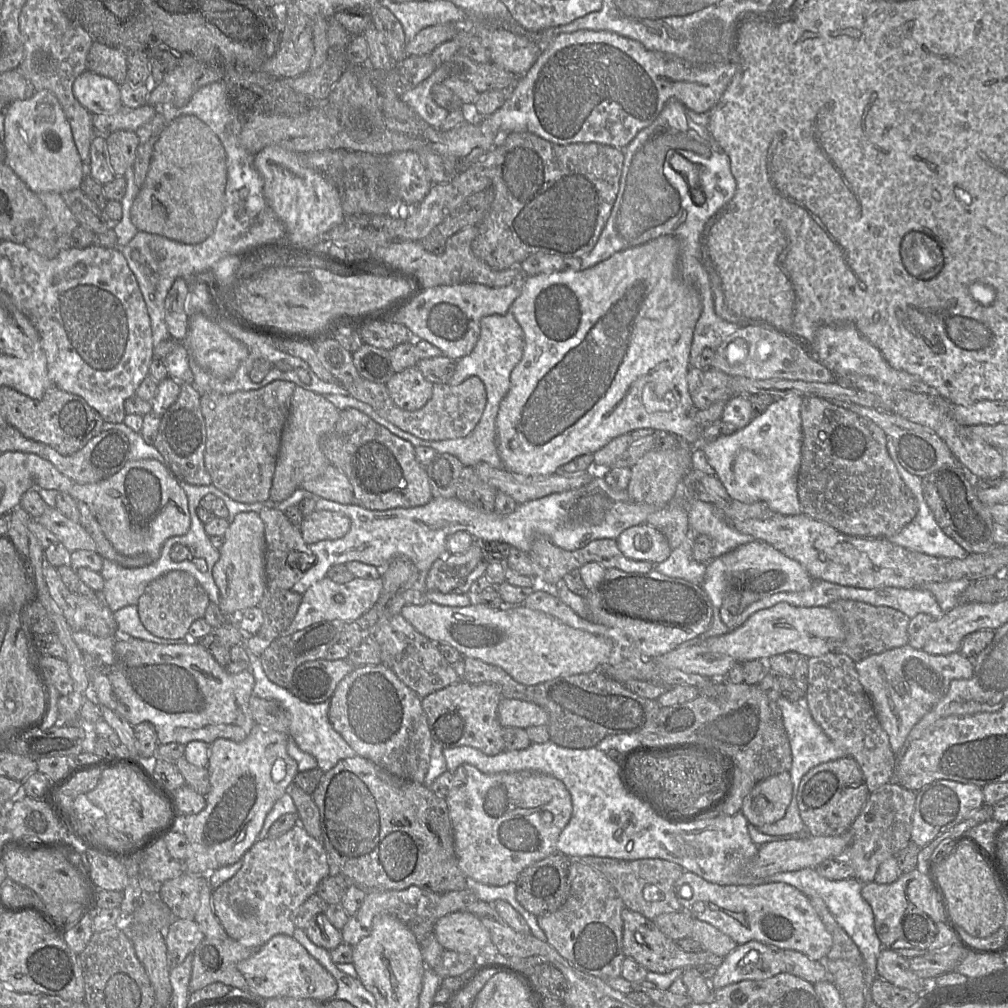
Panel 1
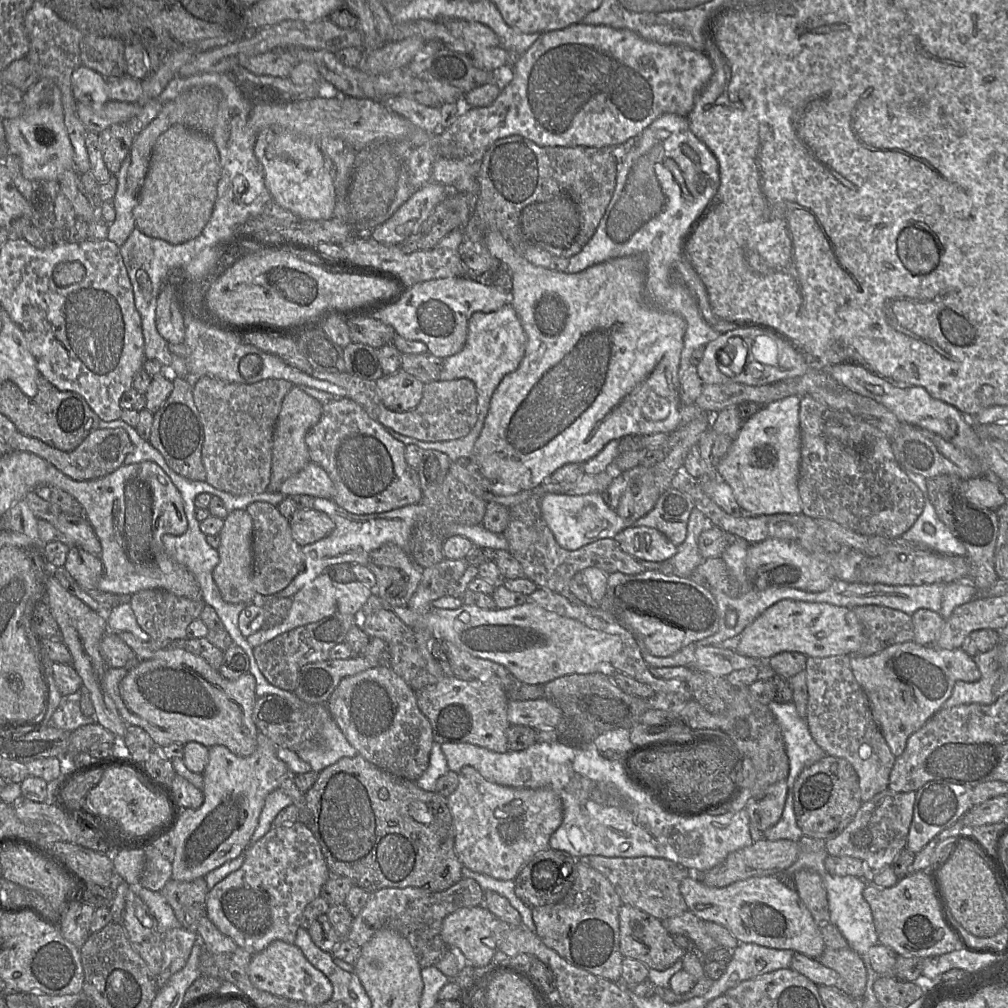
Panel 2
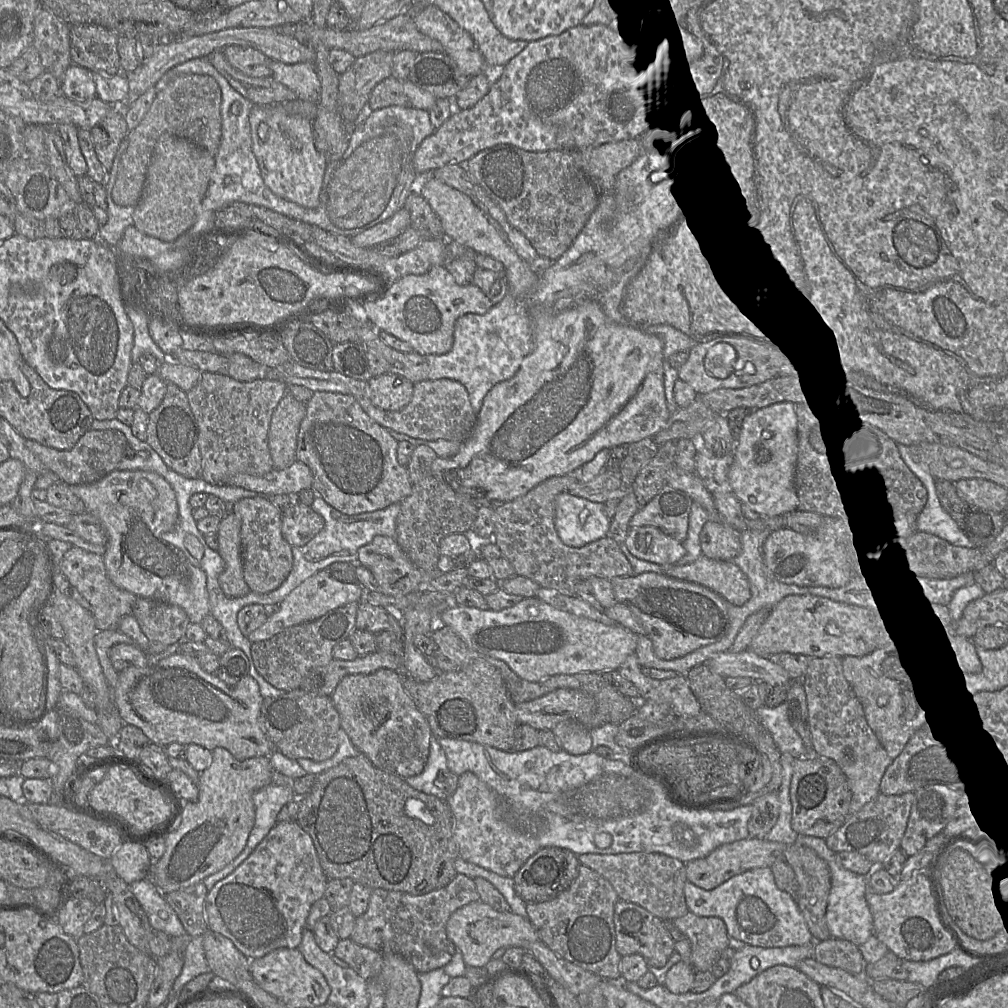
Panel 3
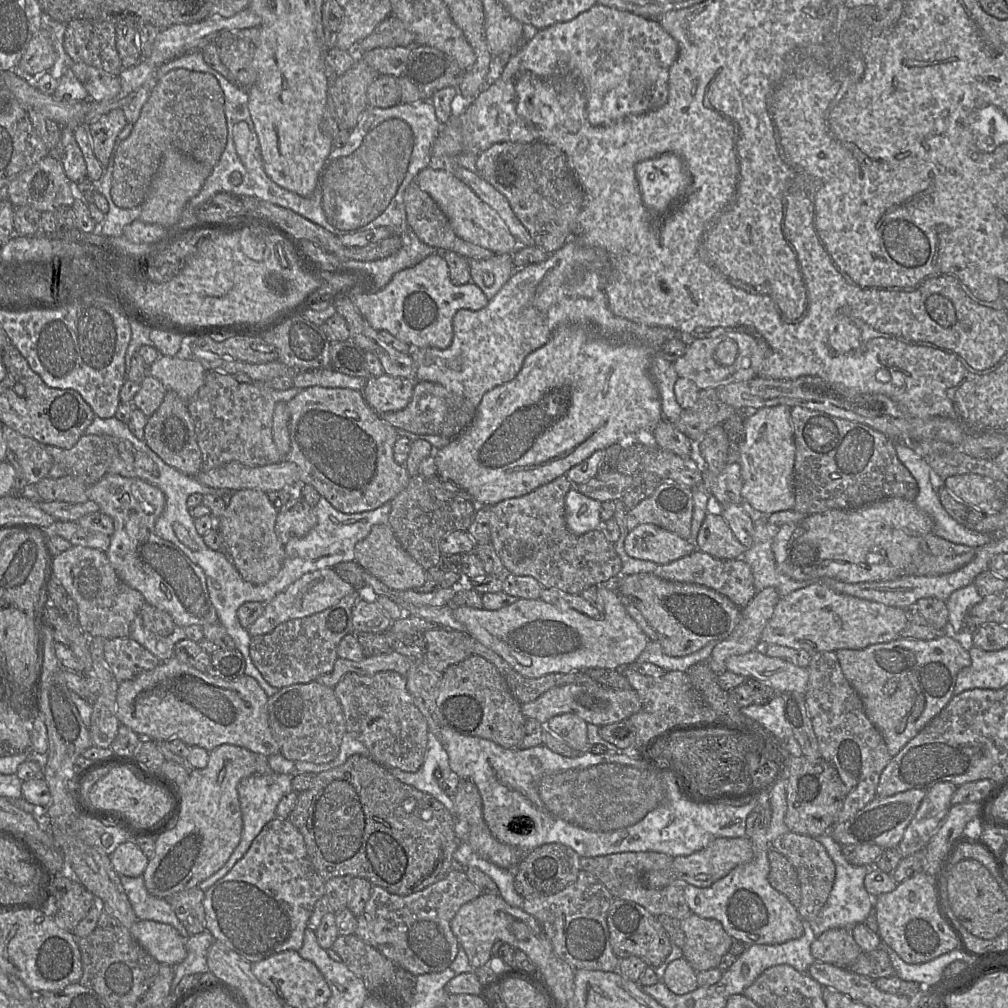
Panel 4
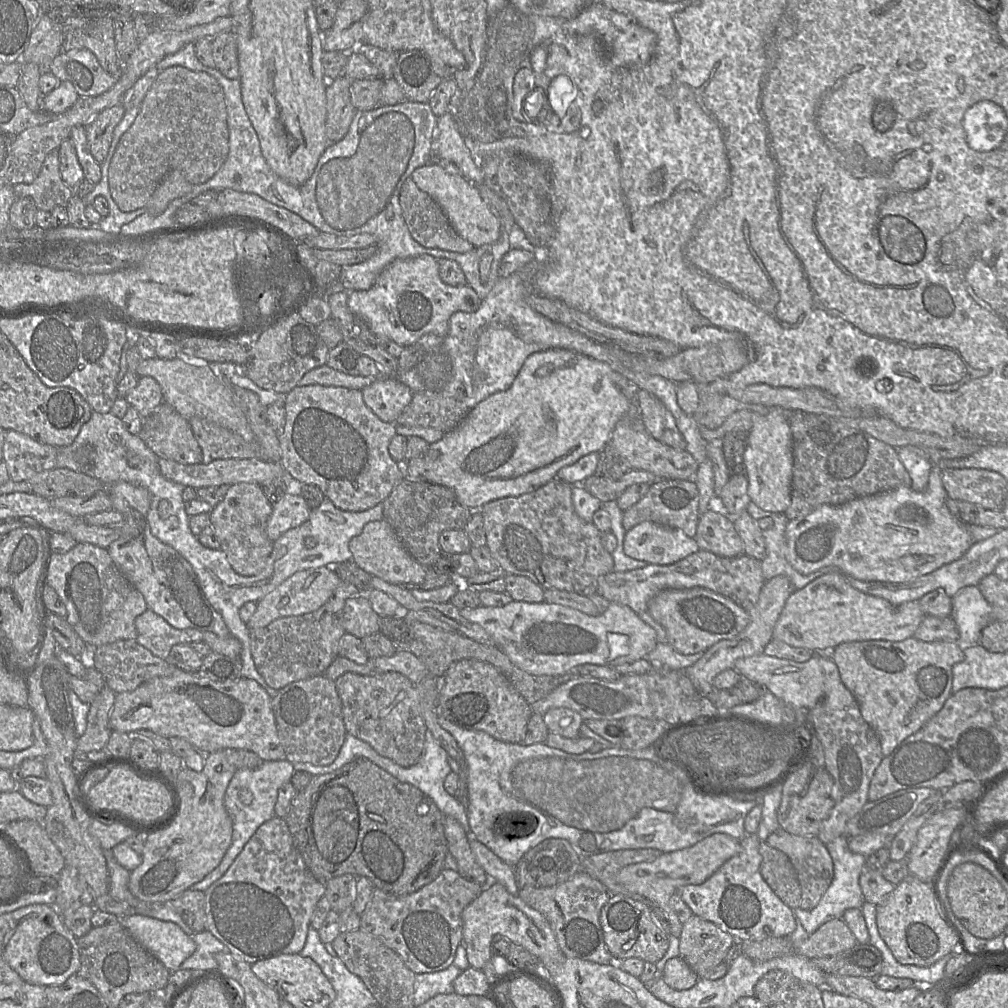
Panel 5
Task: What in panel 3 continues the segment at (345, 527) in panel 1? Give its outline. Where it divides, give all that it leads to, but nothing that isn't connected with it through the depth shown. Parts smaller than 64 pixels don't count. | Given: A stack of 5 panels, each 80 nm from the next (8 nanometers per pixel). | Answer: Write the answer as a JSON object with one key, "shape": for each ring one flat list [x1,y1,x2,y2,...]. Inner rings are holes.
{"shape":[[303,503,291,505,282,513,282,535,292,546,304,546,324,527,324,518]]}

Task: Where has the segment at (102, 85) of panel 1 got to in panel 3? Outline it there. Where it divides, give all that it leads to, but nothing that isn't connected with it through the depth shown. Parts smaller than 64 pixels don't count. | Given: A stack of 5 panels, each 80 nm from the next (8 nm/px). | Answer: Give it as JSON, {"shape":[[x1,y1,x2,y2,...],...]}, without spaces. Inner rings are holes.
{"shape":[[72,64,60,80,60,93,66,98,77,102,97,98,93,72]]}

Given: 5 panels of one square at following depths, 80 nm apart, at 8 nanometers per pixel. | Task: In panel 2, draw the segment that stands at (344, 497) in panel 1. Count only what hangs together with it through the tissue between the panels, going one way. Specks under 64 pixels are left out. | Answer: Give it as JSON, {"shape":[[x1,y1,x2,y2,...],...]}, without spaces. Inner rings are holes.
{"shape":[[309,462,302,470,282,483,279,493,287,496,305,494,332,499,334,486,328,474,321,466]]}

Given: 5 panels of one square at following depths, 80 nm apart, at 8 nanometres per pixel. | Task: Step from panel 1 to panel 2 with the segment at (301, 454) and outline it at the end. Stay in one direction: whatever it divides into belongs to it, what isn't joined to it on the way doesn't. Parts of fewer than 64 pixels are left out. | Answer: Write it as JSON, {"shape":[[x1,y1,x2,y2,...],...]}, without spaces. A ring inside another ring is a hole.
{"shape":[[293,386,282,401,272,438,271,477,266,492,279,492,284,481,302,470,309,462,309,451,305,443,307,432,319,421,322,403]]}

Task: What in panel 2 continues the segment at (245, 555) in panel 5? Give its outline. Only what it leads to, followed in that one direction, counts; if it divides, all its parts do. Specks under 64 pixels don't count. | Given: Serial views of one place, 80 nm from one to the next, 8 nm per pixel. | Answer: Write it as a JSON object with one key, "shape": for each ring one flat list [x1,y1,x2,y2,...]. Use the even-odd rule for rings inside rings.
{"shape":[[255,501,246,508,253,521,253,577,255,592,261,596,273,596,285,589,305,568,305,556,302,547,293,539,289,520,281,515,277,507,264,501]]}

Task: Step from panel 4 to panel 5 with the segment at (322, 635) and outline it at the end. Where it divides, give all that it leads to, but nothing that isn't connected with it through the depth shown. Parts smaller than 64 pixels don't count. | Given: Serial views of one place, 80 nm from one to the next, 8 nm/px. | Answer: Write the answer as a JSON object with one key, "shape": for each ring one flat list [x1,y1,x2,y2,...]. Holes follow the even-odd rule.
{"shape":[[342,581,318,610,279,618,266,627,250,629,251,653,256,669,270,687,279,691,290,683,324,674,339,655,339,642,346,633,343,627,345,602,359,593,354,585]]}

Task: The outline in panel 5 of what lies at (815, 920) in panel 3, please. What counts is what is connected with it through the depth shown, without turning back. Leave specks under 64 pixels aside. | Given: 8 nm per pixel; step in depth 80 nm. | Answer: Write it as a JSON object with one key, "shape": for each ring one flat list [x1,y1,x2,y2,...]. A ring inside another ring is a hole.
{"shape":[[781,828,770,834,766,839,766,843,771,847,782,851,790,859,797,873,801,888,801,901,799,907,804,910,814,909,829,888,834,876,833,861,826,845,822,843,817,836,793,835]]}

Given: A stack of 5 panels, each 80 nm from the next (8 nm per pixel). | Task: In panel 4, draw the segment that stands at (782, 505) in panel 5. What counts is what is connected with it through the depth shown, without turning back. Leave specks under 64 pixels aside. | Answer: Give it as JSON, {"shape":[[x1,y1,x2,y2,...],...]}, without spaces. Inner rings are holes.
{"shape":[[778,405,748,412,745,422,745,440,738,463,743,479,741,489,743,501,766,515,793,510,795,440,790,407]]}

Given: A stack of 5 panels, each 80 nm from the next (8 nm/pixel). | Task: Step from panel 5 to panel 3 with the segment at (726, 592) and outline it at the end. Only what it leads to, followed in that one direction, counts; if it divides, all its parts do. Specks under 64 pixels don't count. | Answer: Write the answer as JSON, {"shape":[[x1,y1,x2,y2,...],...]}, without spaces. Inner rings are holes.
{"shape":[[703,554,689,564,664,567,664,574,702,585,733,605,743,605,751,596,749,581,732,561,715,560]]}

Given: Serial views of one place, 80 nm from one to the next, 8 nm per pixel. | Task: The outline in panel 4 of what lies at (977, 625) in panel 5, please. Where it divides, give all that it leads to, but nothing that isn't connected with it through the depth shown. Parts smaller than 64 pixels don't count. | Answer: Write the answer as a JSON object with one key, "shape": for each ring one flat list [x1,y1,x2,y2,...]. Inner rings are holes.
{"shape":[[972,583,953,592,946,601,949,619,944,633,952,634,967,650,974,646,972,645,973,631,965,629,965,617,970,608,980,603,982,599]]}

